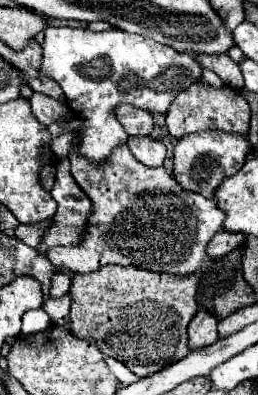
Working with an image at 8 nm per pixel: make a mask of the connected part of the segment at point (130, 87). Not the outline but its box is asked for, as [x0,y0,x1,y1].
[40,27,202,165]

